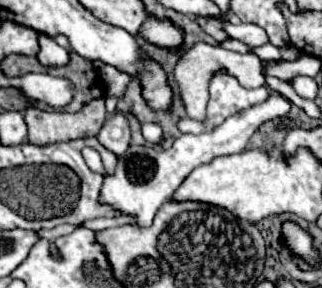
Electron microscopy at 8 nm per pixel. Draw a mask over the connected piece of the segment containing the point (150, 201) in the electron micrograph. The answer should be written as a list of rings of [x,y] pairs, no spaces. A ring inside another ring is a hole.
[[[272,93],[264,103],[244,109],[234,117],[228,117],[222,125],[218,125],[212,131],[200,135],[180,135],[170,149],[160,149],[154,145],[130,145],[126,153],[118,157],[116,171],[112,175],[104,175],[98,201],[102,201],[102,205],[110,205],[114,211],[118,211],[118,215],[132,217],[134,225],[150,227],[156,211],[172,197],[172,193],[194,167],[208,163],[220,155],[242,153],[258,125],[276,117],[284,117],[290,111],[290,107],[290,101],[286,101],[278,93]]]

